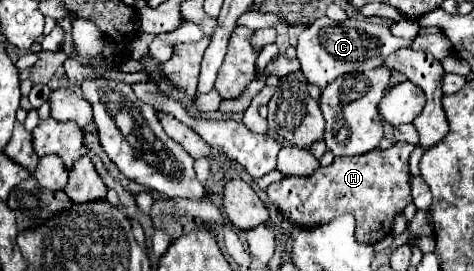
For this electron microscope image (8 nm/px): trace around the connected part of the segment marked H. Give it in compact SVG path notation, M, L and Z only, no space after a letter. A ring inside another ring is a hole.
M395 142L389 150L371 150L371 154L335 158L329 166L319 166L309 176L285 176L267 188L269 200L299 226L317 226L341 214L353 214L357 220L355 238L365 244L377 244L391 234L393 220L411 204L409 156L413 144Z

